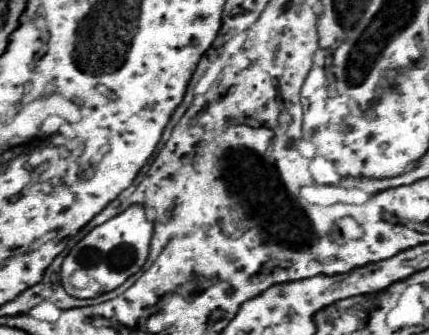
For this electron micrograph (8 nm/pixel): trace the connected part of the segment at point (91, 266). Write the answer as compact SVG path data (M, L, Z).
M131 205L123 213L91 229L65 257L61 267L61 283L71 297L97 297L101 293L113 291L135 275L149 253L149 243L153 235L153 223L147 221L145 209L141 205Z

